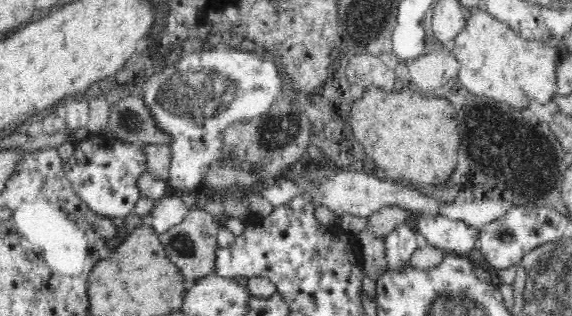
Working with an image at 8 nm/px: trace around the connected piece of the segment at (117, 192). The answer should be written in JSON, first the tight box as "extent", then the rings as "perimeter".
{"extent":[62,140,146,220],"perimeter":[[[120,140],[114,144],[102,144],[102,147],[90,144],[86,152],[84,148],[78,147],[75,154],[62,160],[62,169],[71,186],[90,205],[92,211],[123,220],[140,198],[135,183],[138,176],[146,171],[146,155],[138,145],[122,143]]]}

